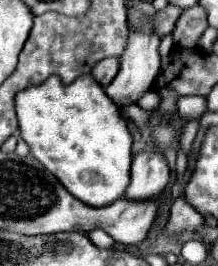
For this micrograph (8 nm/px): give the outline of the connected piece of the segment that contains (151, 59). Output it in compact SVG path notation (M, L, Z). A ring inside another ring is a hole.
M129 24L129 38L127 38L127 48L119 58L119 72L113 78L113 82L105 88L107 96L115 100L117 106L135 102L141 94L145 94L153 86L153 78L157 76L159 70L159 34L157 32L143 32L137 26Z

